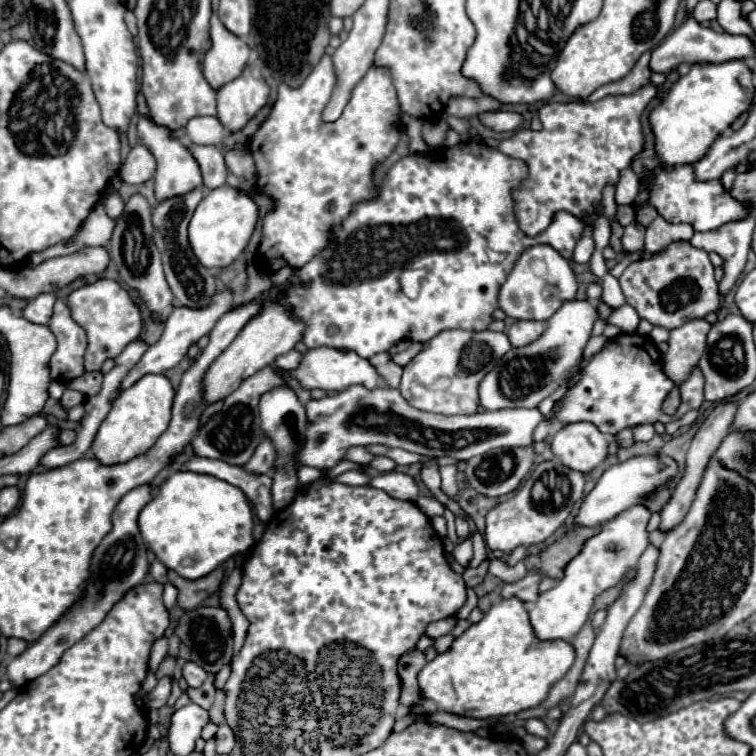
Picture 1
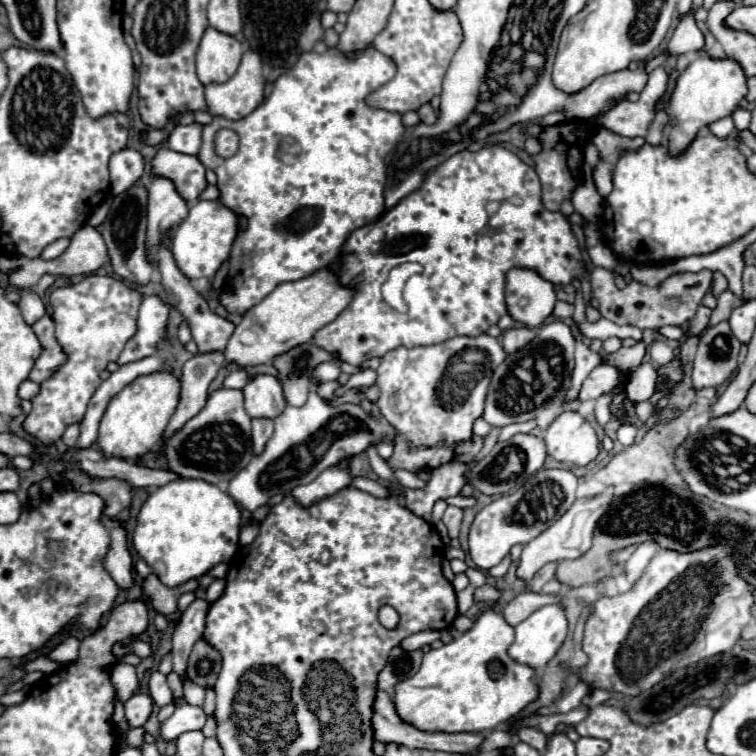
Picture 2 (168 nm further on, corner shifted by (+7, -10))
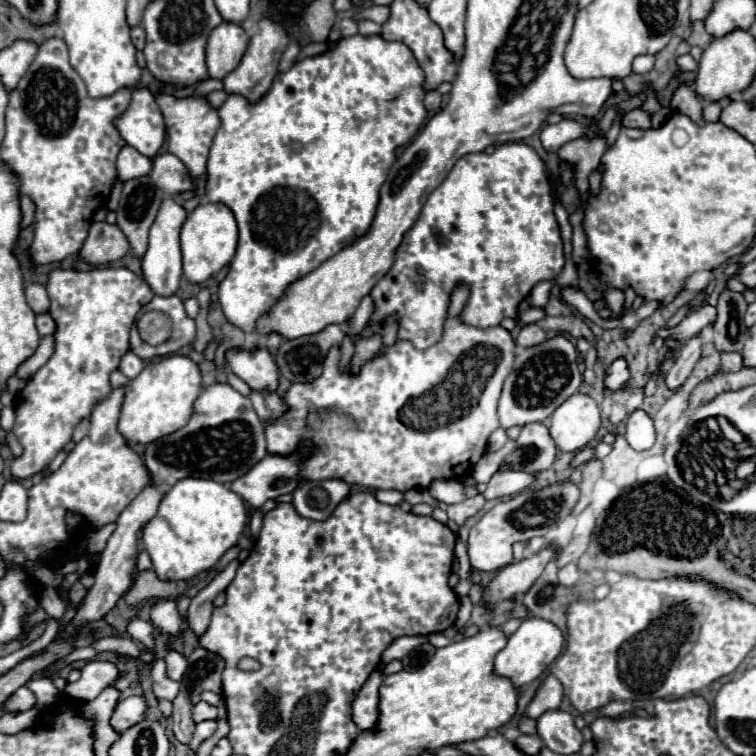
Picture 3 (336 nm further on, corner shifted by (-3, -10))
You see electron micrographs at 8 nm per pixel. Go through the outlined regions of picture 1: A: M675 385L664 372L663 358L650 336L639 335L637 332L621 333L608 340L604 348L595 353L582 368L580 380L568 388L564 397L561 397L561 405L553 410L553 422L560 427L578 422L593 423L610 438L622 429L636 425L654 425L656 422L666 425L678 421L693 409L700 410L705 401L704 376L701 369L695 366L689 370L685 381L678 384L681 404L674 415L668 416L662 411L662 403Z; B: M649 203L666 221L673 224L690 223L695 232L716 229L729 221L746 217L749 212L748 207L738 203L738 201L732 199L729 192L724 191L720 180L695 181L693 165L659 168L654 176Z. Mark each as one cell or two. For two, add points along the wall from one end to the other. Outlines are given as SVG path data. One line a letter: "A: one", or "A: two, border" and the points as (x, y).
A: one
B: one

